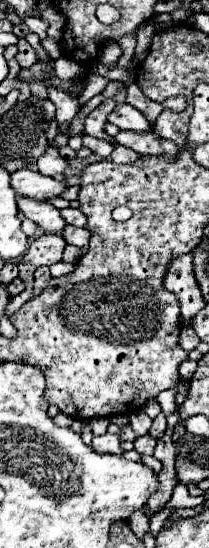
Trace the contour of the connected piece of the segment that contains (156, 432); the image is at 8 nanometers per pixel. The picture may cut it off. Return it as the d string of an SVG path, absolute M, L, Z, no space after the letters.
M160 412L154 419L149 430L149 435L155 439L161 438L166 429L167 421L166 416Z

